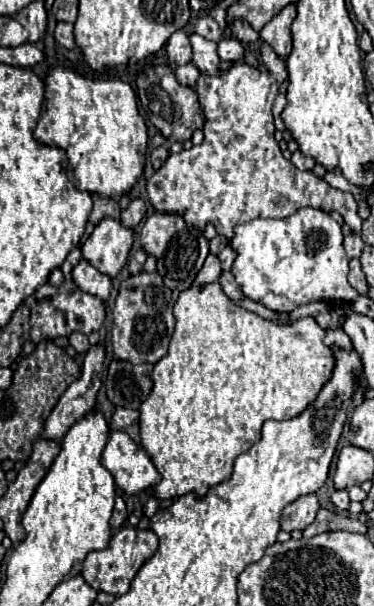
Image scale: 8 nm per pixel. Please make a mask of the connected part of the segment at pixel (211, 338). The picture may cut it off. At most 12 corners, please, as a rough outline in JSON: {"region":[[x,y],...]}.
{"region":[[219,284],[181,292],[139,408],[157,500],[229,480],[335,364]]}

